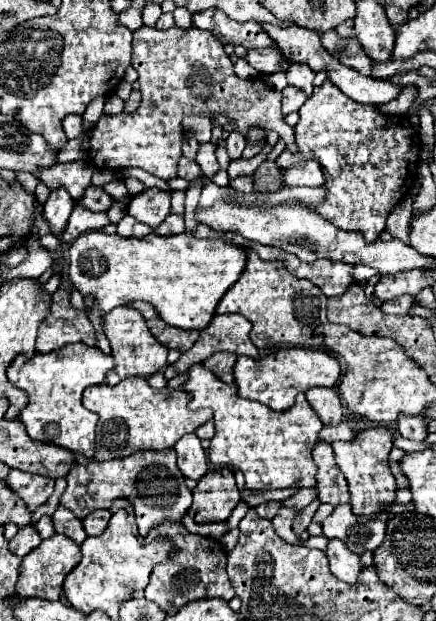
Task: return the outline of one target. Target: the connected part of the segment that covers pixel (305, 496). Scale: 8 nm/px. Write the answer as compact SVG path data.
M313 487L313 489L299 489L295 495L291 495L289 499L285 499L283 505L299 511L299 509L303 509L309 501L313 501L315 497L317 497L317 495L315 495L315 487Z

